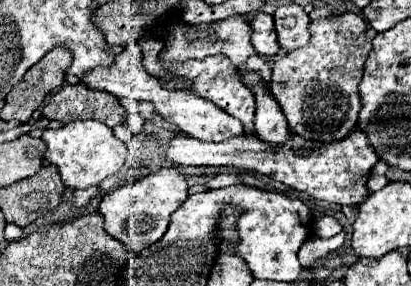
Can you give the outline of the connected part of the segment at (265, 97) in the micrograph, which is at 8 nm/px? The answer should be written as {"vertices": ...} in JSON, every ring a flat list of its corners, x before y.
{"vertices":[[245,69,243,79,251,83,251,89,257,97,257,113,255,113,255,135,269,143,269,145,283,145,291,139,291,131,287,127,287,121,283,119,283,111,279,111,275,97,263,87,263,81,259,79,259,73]]}

